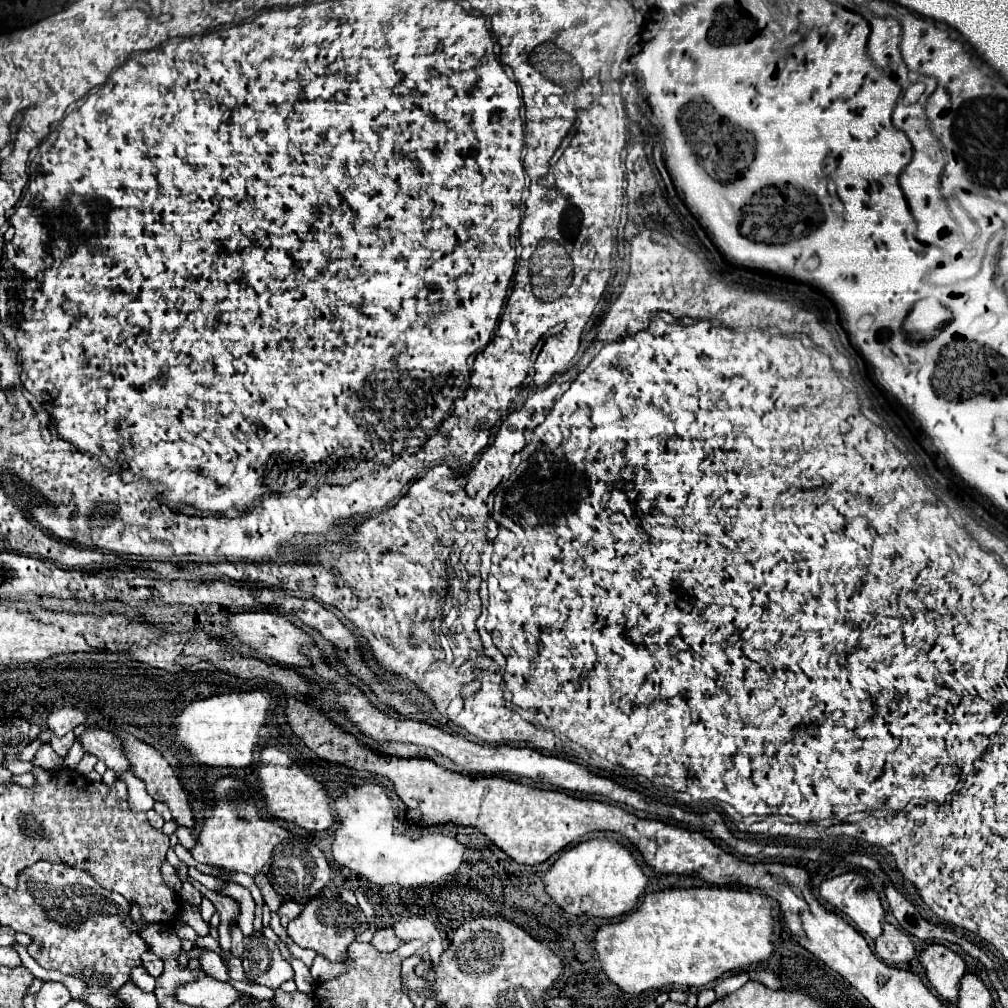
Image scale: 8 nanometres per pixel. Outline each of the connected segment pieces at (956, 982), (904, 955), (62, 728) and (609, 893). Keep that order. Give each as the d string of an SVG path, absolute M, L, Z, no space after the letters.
M933 943L921 953L921 963L935 991L949 1003L955 1003L961 979L967 973L965 959L949 947Z
M891 923L883 925L883 935L875 941L875 951L877 951L877 957L881 961L893 963L893 965L909 963L917 955L915 945L909 939L909 935L899 931Z
M65 705L53 711L47 719L47 727L53 729L57 735L65 735L67 731L75 729L79 723L85 723L85 713L73 705Z
M591 839L583 841L567 851L549 867L543 877L547 893L553 901L573 915L589 917L619 917L629 913L647 885L647 877L641 871L633 853L615 839Z

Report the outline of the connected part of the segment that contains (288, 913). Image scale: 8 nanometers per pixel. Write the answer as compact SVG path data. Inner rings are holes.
M283 901L283 905L279 907L279 917L281 917L281 925L287 927L289 921L293 921L299 913L303 911L303 905L297 903L297 901Z

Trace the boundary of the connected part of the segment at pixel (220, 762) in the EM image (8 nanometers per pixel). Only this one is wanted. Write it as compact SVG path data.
M237 691L193 701L175 718L175 743L189 749L203 765L249 767L255 761L259 729L265 725L271 695L267 691Z

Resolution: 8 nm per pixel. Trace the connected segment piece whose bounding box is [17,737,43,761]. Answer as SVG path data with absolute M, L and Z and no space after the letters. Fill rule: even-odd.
M37 737L37 739L33 739L17 757L19 757L21 761L33 761L33 757L35 757L35 753L41 749L41 745L43 745L43 741L41 741L41 737Z

